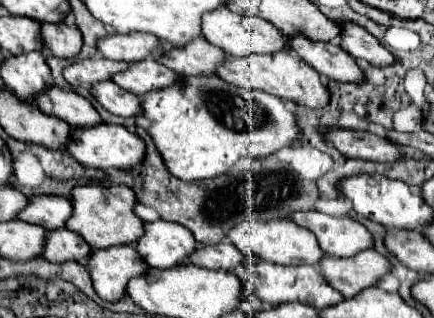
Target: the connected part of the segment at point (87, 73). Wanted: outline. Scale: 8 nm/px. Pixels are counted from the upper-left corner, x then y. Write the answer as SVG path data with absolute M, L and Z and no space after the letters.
M94 57L94 59L78 59L62 69L64 79L70 85L82 85L90 87L98 81L110 79L114 73L124 71L128 65L122 61L110 61L104 57Z

